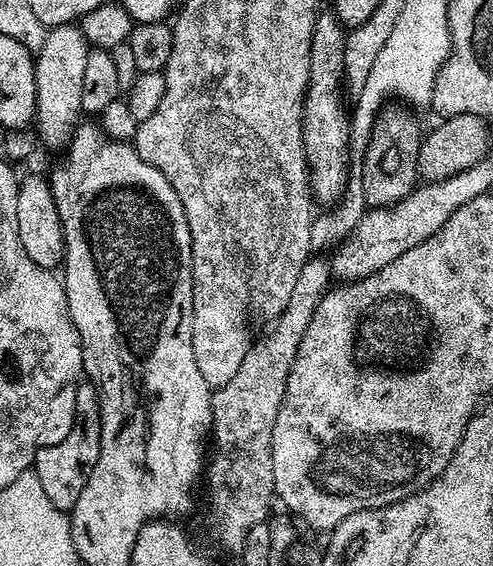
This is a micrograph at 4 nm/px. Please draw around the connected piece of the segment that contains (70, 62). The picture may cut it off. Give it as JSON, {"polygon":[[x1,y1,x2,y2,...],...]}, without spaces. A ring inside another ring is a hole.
{"polygon":[[60,24,46,31,45,40,38,49,36,70,35,128,43,138,64,143,75,131,75,121,81,116,84,67,90,54,89,43,78,25]]}

